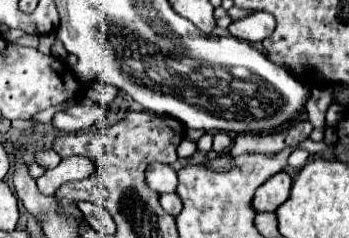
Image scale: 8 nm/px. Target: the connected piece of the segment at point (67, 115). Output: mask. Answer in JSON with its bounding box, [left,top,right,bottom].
[53,103,105,133]

